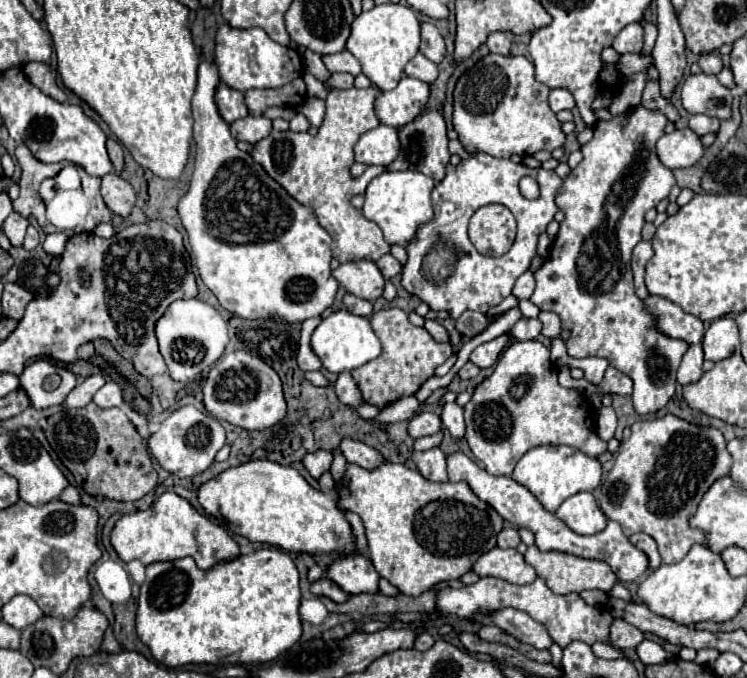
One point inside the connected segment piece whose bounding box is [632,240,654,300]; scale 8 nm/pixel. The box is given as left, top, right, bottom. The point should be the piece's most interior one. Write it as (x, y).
(643, 252)

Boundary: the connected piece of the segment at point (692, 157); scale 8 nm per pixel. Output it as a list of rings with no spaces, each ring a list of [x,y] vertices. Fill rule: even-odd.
[[[684,128],[674,130],[672,134],[664,134],[656,144],[656,152],[666,168],[676,170],[694,166],[702,158],[704,148],[700,138],[690,128]]]

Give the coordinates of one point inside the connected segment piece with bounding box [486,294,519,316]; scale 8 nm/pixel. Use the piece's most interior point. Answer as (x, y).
(511, 301)

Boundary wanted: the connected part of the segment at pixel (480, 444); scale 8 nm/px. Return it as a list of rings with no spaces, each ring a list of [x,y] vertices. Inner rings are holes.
[[[538,340],[514,342],[464,406],[468,446],[484,462],[486,470],[496,476],[512,476],[516,462],[530,448],[542,444],[566,444],[588,456],[600,456],[606,442],[596,434],[586,402],[580,392],[558,384],[558,368],[550,362],[550,350],[544,344]]]

